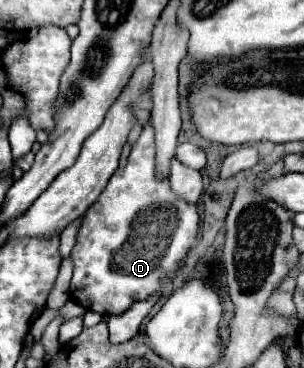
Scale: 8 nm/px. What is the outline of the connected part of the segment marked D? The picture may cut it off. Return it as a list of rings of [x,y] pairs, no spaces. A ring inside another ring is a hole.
[[[147,124],[137,140],[137,144],[133,146],[131,154],[129,154],[129,160],[127,160],[127,166],[123,170],[117,170],[109,184],[105,186],[105,190],[101,192],[101,196],[97,198],[97,202],[85,212],[85,218],[83,218],[83,224],[79,228],[79,236],[77,236],[77,242],[73,246],[73,252],[71,252],[71,258],[73,258],[73,278],[71,278],[71,296],[81,304],[85,306],[87,310],[93,310],[93,312],[99,312],[99,314],[117,314],[117,312],[125,312],[129,309],[133,302],[141,302],[141,300],[149,300],[151,296],[155,296],[157,292],[163,290],[163,286],[173,278],[173,274],[179,270],[183,258],[187,256],[189,248],[195,244],[197,240],[197,232],[199,232],[199,214],[197,214],[197,208],[193,204],[187,204],[183,200],[179,200],[171,188],[169,188],[169,182],[163,182],[163,180],[157,180],[155,178],[155,144],[153,144],[153,128],[151,124]]]

